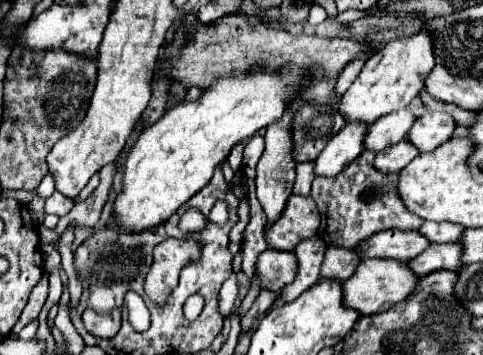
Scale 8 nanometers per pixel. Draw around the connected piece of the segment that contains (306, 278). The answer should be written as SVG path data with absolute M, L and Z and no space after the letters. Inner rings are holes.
M317 235L299 241L299 245L293 251L297 257L297 277L291 285L283 289L281 299L285 303L295 301L303 291L307 291L311 285L319 281L319 269L321 269L325 249L327 249L325 243Z

